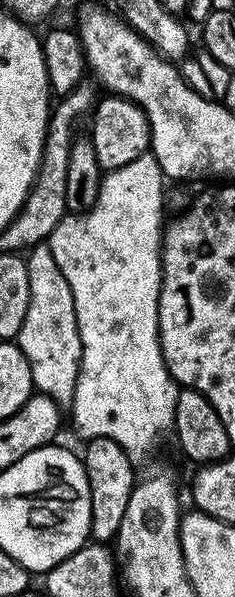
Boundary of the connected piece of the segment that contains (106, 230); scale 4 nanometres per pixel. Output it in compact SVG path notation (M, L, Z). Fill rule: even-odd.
M152 151L142 153L134 162L126 162L126 166L118 166L103 173L98 198L94 206L88 212L79 214L66 214L58 226L48 236L47 244L50 246L50 254L54 254L54 262L58 262L58 270L62 270L66 282L70 282L70 294L74 294L74 314L78 318L78 334L82 342L82 354L80 355L80 373L76 383L76 393L70 405L72 411L72 424L76 427L76 432L81 436L81 441L97 440L106 438L118 442L122 446L133 463L140 464L146 456L160 444L160 439L164 435L171 433L175 429L174 410L176 409L176 392L148 392L155 386L156 380L169 379L168 367L162 358L160 349L160 327L158 326L158 298L160 297L160 283L162 282L162 265L160 265L160 246L162 243L162 233L166 223L164 216L164 184L166 177L164 171L158 166L158 158Z

